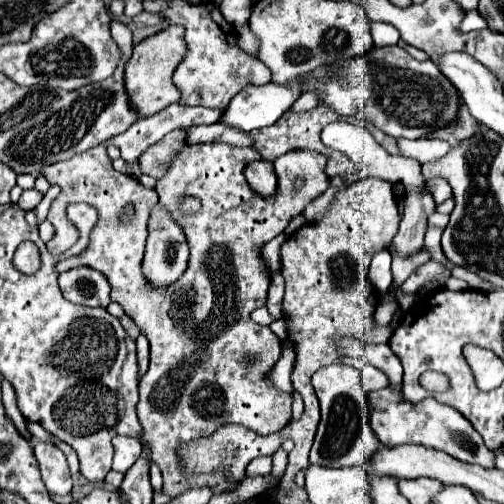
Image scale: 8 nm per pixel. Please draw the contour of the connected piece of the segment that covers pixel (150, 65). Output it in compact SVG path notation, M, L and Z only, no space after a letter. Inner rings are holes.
M171 25L147 39L143 39L139 45L133 47L133 55L127 61L125 67L125 85L131 103L135 105L139 117L159 113L171 103L177 103L181 93L175 89L173 83L173 73L177 65L183 61L183 55L187 53L187 43L185 43L185 29L181 25Z

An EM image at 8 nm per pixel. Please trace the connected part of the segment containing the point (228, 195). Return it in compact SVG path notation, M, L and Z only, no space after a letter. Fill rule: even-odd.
M227 143L185 145L167 165L165 175L157 179L155 187L157 193L153 189L145 189L135 177L117 173L105 151L105 145L97 145L95 149L77 153L75 157L53 163L41 171L51 185L61 187L61 193L53 201L47 215L47 219L55 227L55 235L47 243L47 249L51 253L59 255L77 241L77 231L65 217L67 205L85 201L99 211L99 221L91 231L87 249L80 255L59 261L55 269L61 273L61 271L67 271L69 267L89 266L105 273L111 283L111 301L117 301L124 312L139 325L141 333L147 335L149 345L151 345L151 363L149 363L147 373L139 381L137 415L143 425L141 441L147 441L147 445L151 445L151 461L155 461L163 473L163 493L171 497L187 489L199 487L201 485L199 479L203 477L201 473L185 473L181 469L177 447L181 447L183 443L195 441L199 437L209 437L219 427L229 425L229 423L243 425L255 431L257 435L269 435L283 429L291 419L293 397L287 393L279 393L277 389L271 389L271 385L267 385L267 379L263 377L263 373L267 373L267 369L271 369L271 365L279 361L281 341L269 327L261 327L253 323L249 315L253 309L265 305L267 287L271 281L267 273L263 273L263 265L259 265L259 245L283 233L285 227L291 223L291 219L295 219L297 215L303 215L305 207L329 187L329 177L325 173L327 157L315 151L291 151L277 157L273 161L275 173L277 173L277 189L275 189L275 195L269 195L269 197L255 193L247 185L243 171L249 158L261 158L261 156L255 149L233 147ZM295 177L305 179L305 185L299 193L293 191ZM157 195L159 195L159 205L167 211L173 211L173 221L181 223L181 229L191 249L187 271L169 289L153 289L147 285L147 280L141 273L141 259L143 259L145 241L149 235L149 213L153 205L157 203ZM179 195L193 195L201 199L201 211L195 215L181 215L177 209ZM127 203L135 205L135 214L132 220L119 222L121 209Z

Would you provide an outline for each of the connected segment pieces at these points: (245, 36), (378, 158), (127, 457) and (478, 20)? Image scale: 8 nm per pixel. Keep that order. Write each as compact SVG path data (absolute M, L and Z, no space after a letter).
M243 25L243 27L237 29L237 43L239 43L241 49L245 49L247 53L253 53L253 57L255 57L259 43L257 43L257 39L251 35L251 31L249 31L247 25Z
M333 121L333 123L325 125L325 129L321 133L321 141L325 143L325 147L341 151L355 163L361 163L365 167L365 171L373 177L381 177L385 181L387 181L387 175L391 179L403 179L403 181L395 181L395 183L403 183L405 187L419 187L423 183L423 179L419 177L419 167L415 167L415 163L409 163L403 155L387 159L387 151L371 137L371 133L365 127L359 127L359 125L347 123L347 121Z
M115 437L113 441L115 447L115 457L113 457L113 469L125 473L141 453L141 441L133 441L129 437Z
M473 9L473 11L465 11L459 31L461 31L461 33L467 33L467 31L473 31L473 29L477 28L486 28L487 26L488 24L486 21L483 21L483 17L479 17L479 13Z

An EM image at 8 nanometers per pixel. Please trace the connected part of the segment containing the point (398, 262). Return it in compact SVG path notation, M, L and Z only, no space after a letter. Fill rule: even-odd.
M387 245L387 251L393 255L393 283L395 283L395 285L401 285L421 263L429 261L427 251L423 251L423 249L421 249L419 253L415 253L415 255L409 255L409 257L401 255L401 257L399 257L399 253L393 251L391 247L393 247L393 245Z

